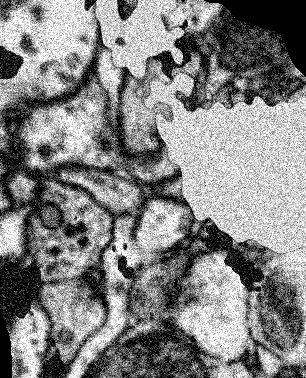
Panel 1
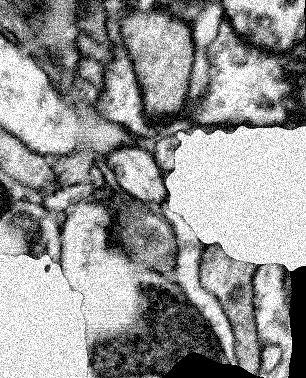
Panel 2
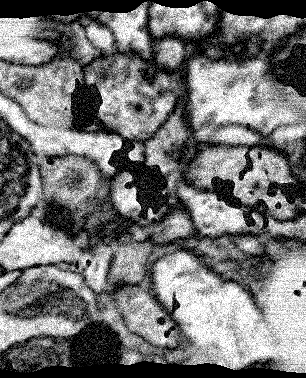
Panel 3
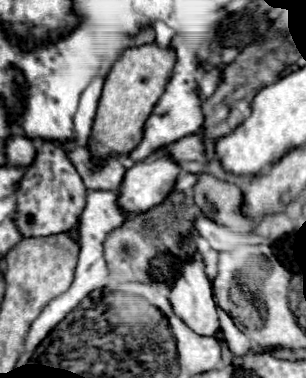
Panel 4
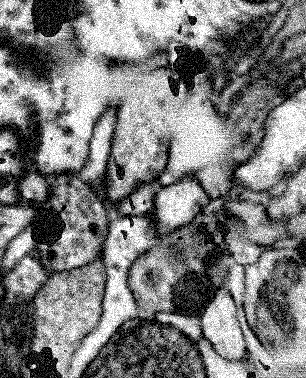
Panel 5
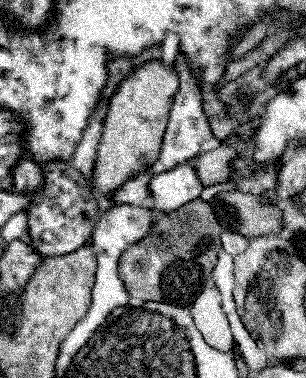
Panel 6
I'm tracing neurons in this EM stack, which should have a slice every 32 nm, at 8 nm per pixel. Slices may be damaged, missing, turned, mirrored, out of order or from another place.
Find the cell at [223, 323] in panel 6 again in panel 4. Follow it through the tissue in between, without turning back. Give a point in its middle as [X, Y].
[191, 300]

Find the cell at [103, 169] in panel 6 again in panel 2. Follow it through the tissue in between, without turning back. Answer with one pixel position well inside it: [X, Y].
[161, 47]

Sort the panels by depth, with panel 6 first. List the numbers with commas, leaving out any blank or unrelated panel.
6, 5, 4, 3, 2, 1

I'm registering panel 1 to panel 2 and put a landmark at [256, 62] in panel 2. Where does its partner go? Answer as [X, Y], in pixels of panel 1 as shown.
[58, 108]

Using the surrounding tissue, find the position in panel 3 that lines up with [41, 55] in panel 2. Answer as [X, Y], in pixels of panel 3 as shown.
[254, 287]

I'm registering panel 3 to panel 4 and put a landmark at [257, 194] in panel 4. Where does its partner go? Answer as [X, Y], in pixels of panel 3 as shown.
[142, 302]

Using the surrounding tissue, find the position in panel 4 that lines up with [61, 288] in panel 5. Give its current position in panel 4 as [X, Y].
[36, 252]

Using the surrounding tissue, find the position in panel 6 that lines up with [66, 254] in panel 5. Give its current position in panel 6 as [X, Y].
[55, 240]

